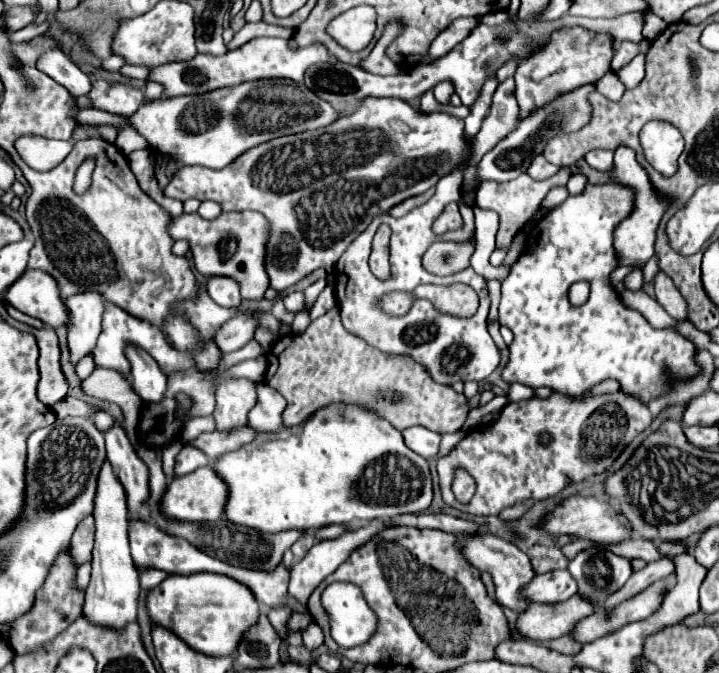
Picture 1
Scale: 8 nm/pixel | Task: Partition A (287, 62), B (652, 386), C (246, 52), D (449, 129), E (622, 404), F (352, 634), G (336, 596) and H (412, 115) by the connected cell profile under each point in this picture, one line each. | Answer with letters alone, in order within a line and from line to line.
A C
B
D H
E
F G

